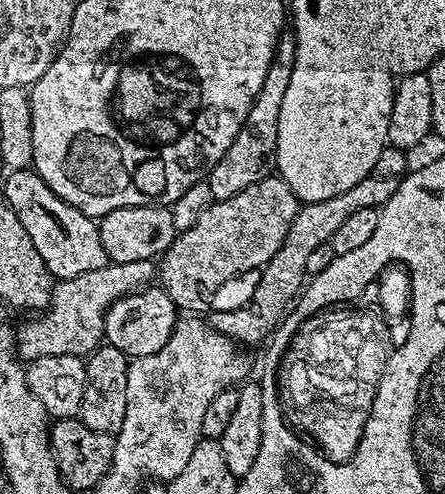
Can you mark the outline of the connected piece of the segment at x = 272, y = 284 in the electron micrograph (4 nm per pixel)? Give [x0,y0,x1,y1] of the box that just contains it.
[210,174,397,344]

